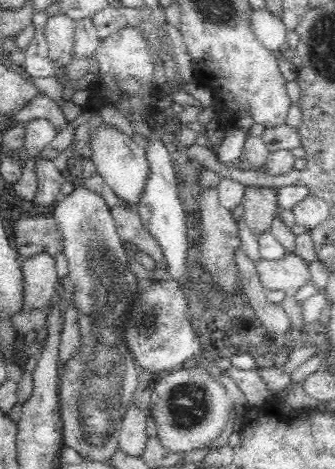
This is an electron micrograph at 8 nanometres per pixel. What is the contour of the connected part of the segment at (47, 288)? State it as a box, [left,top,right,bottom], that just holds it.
[20,253,57,313]

